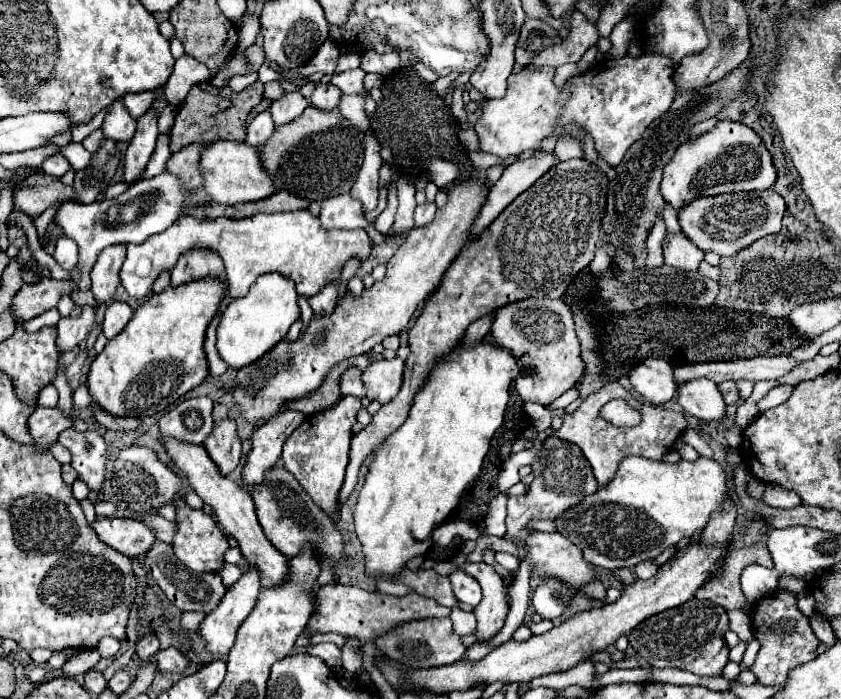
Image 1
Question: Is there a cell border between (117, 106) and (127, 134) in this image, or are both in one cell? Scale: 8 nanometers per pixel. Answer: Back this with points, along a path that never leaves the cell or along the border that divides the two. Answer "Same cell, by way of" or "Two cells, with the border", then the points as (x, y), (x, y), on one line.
Same cell, by way of (124, 133)

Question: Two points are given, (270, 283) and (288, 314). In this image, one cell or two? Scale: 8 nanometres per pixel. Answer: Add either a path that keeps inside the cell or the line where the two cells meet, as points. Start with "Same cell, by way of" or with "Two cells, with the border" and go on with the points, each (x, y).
Same cell, by way of (277, 301)

